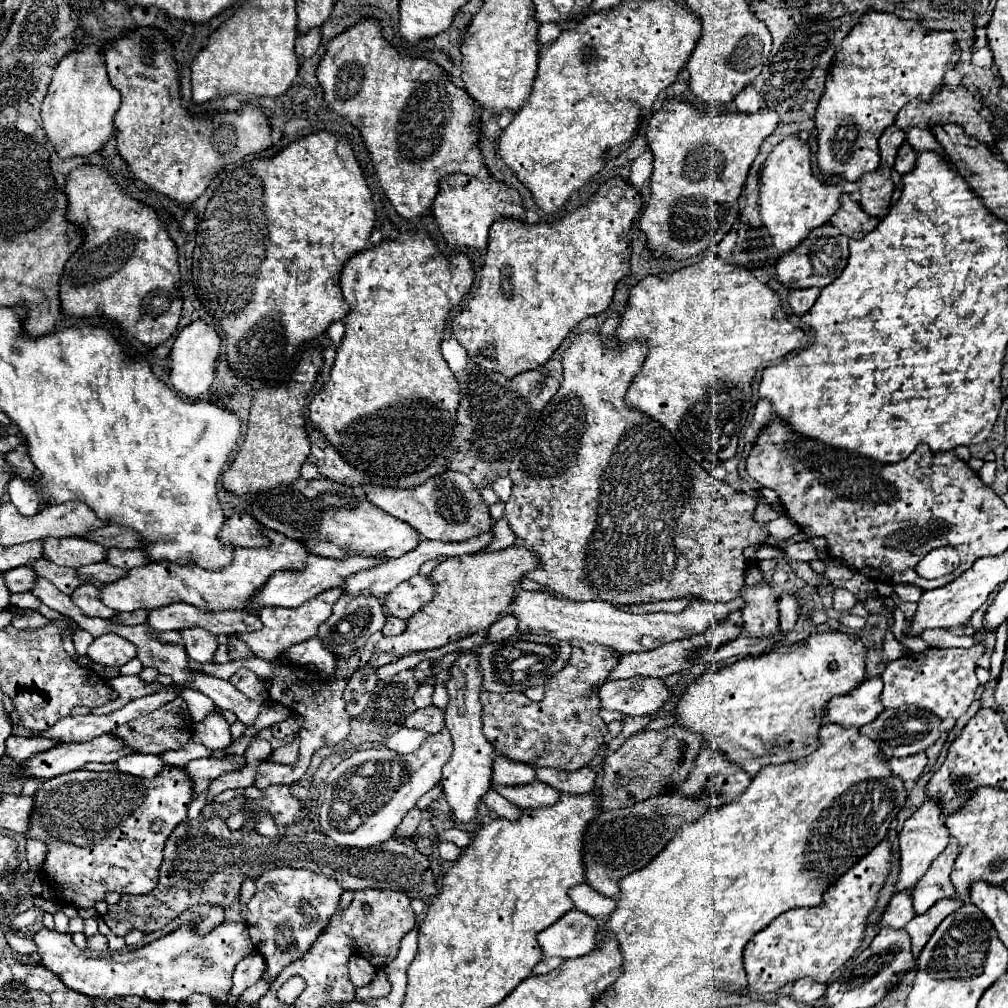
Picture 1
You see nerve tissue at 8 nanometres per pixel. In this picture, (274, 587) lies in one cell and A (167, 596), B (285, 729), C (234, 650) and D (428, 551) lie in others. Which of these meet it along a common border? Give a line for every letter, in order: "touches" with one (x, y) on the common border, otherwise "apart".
A: touches (276, 573)
B: apart
C: apart
D: touches (365, 569)

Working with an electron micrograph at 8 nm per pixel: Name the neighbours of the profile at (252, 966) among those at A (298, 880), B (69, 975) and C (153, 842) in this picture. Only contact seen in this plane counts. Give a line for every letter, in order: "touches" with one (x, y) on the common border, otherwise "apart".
A: touches (264, 960)
B: touches (233, 973)
C: apart

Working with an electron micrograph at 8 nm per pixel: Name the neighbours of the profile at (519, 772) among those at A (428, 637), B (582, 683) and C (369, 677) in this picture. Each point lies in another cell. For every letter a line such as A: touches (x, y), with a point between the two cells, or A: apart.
A: apart
B: touches (515, 760)
C: apart

